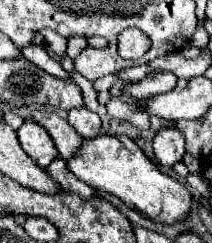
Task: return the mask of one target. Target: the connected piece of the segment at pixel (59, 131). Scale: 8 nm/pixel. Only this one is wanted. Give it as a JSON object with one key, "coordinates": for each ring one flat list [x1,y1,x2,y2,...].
{"coordinates":[[33,110,31,120,41,124,49,132,61,158,65,158,65,160,73,158,73,154,77,152,77,146,81,146,83,138,69,126,69,122,65,118,61,118,59,114,55,114,51,110]]}

